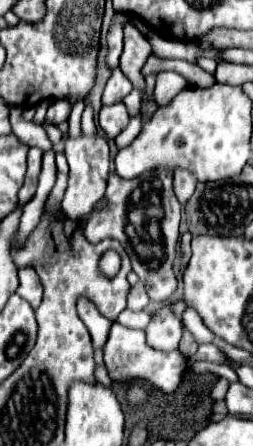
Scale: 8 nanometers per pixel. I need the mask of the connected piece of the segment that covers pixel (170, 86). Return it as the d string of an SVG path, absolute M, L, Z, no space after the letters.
M172 71L160 73L160 75L156 75L154 97L156 97L156 101L158 101L160 105L168 105L168 103L180 93L180 89L184 91L184 89L188 89L188 87L192 87L192 83L190 83L186 77L178 75L178 73L172 73Z

